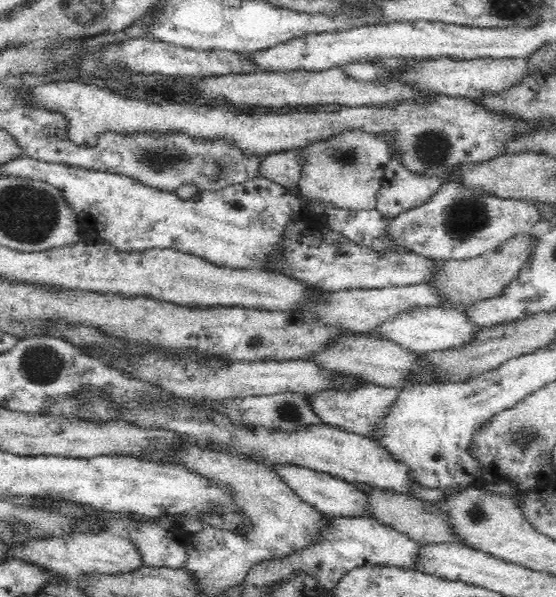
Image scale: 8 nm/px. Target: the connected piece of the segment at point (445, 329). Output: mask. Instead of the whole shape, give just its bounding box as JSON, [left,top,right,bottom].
[373,306,479,354]

